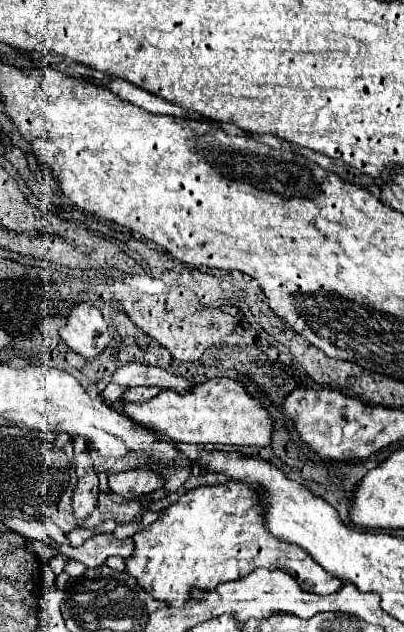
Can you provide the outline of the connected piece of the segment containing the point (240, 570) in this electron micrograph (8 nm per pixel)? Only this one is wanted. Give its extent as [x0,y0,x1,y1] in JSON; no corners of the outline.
[125,481,343,605]

